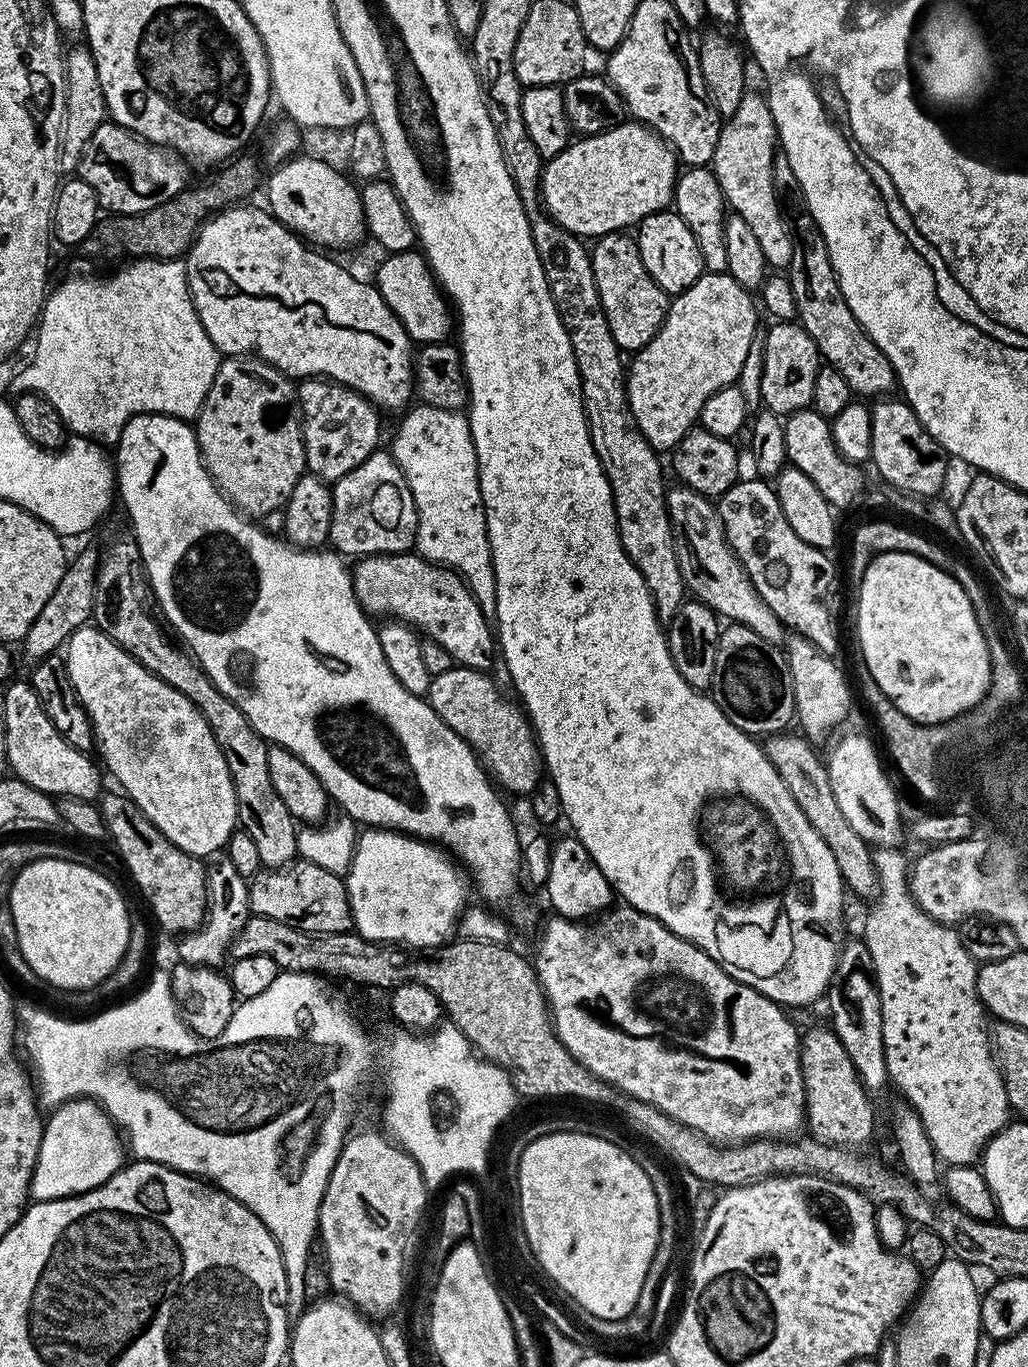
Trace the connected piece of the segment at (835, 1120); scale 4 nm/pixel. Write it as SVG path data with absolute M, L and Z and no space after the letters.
M831 1027L812 1028L800 1038L800 1069L804 1079L804 1114L807 1131L822 1143L862 1146L872 1136L872 1104L870 1093L864 1088L859 1074L854 1070L854 1062L850 1062L850 1054L846 1054L846 1046L836 1037Z

